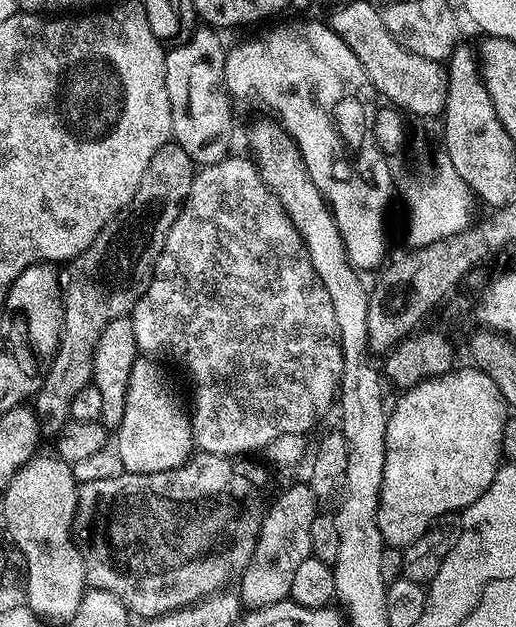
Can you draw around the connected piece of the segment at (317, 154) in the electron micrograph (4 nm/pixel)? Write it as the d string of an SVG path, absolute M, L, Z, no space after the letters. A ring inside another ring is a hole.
M324 20L277 25L270 33L254 41L245 41L234 49L232 46L226 52L225 87L230 98L238 102L258 101L263 108L281 116L281 129L297 145L315 187L319 187L325 202L333 210L350 263L361 271L373 269L377 264L380 266L386 260L385 208L389 205L389 196L395 193L395 181L393 185L393 173L385 162L388 161L387 155L379 143L375 143L373 134L379 94L371 79L367 79L363 63L355 59L355 51L351 51L351 47L347 47L347 43L343 43L343 39L339 39Z

